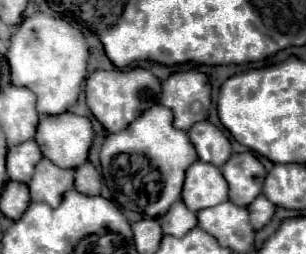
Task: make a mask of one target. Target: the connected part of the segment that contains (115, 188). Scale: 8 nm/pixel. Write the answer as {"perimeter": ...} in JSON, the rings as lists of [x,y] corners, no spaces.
{"perimeter":[[[162,104],[144,110],[118,134],[108,134],[100,150],[102,174],[114,202],[124,210],[134,210],[148,218],[166,214],[170,204],[180,198],[184,172],[194,160],[198,160],[198,156],[188,134],[172,126],[172,112]]]}

